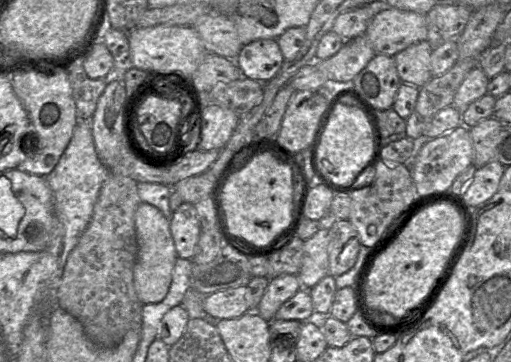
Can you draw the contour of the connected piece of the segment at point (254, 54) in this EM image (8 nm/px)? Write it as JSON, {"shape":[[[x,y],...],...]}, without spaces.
{"shape":[[[257,39],[240,49],[235,63],[242,76],[267,83],[280,70],[285,59],[276,39]]]}

